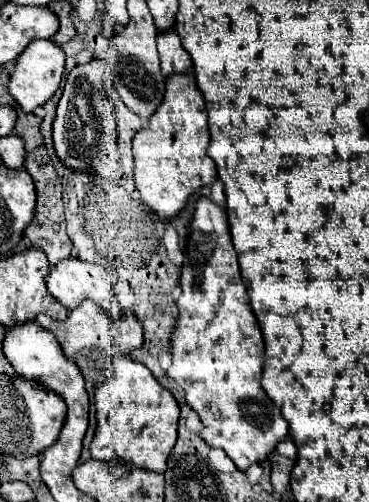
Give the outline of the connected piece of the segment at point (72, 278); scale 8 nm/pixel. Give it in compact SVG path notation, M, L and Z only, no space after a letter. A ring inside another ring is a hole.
M79 258L61 260L57 266L53 266L53 270L47 276L47 288L49 288L51 296L57 298L57 302L61 302L67 310L77 308L77 304L81 304L83 300L93 300L99 308L109 312L111 304L115 302L115 284L117 284L115 272L111 276L103 266L89 264L89 262L83 262Z

